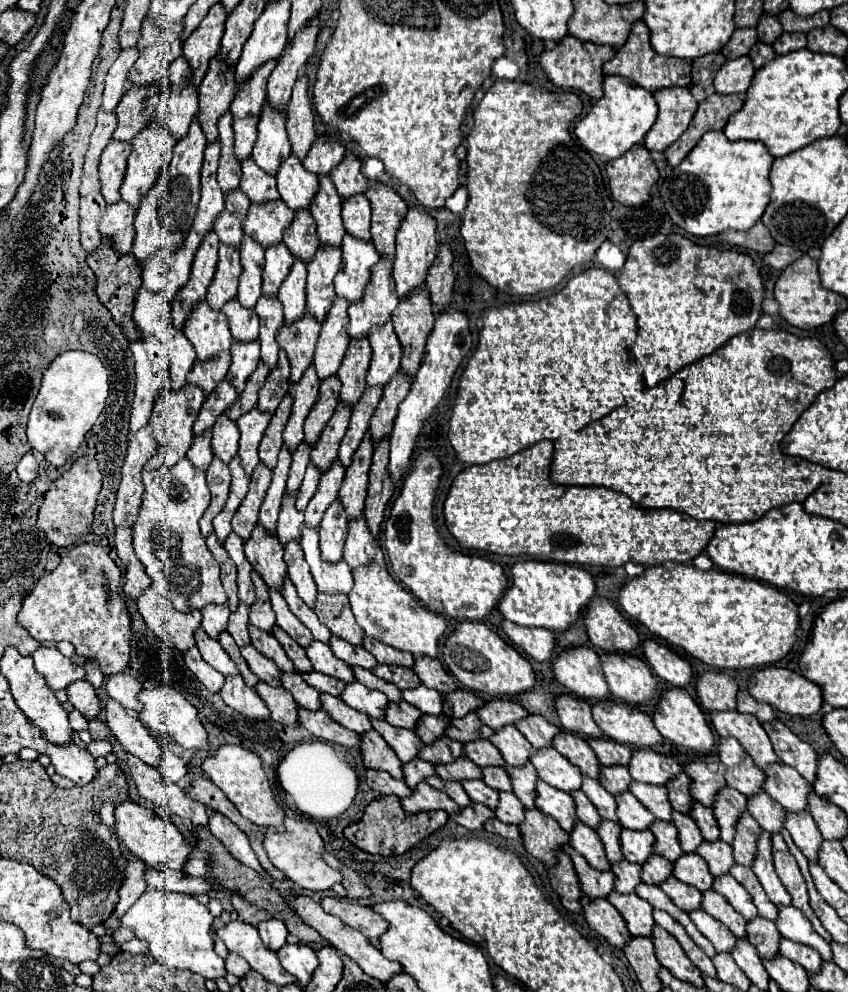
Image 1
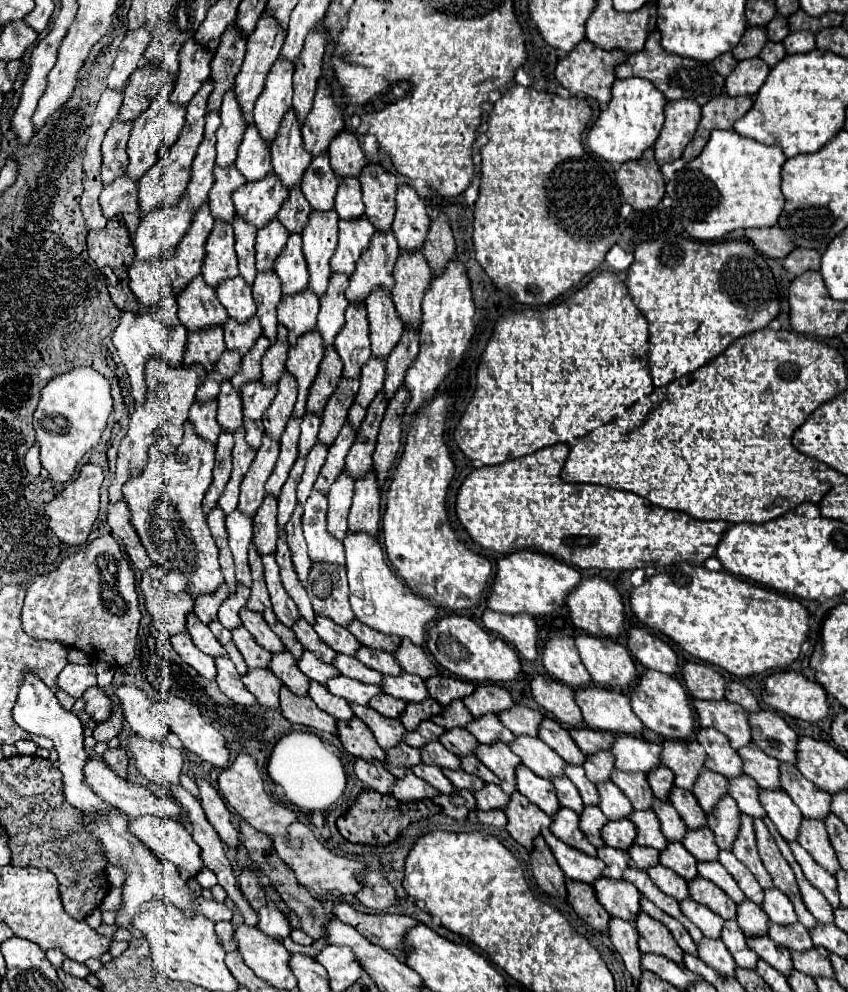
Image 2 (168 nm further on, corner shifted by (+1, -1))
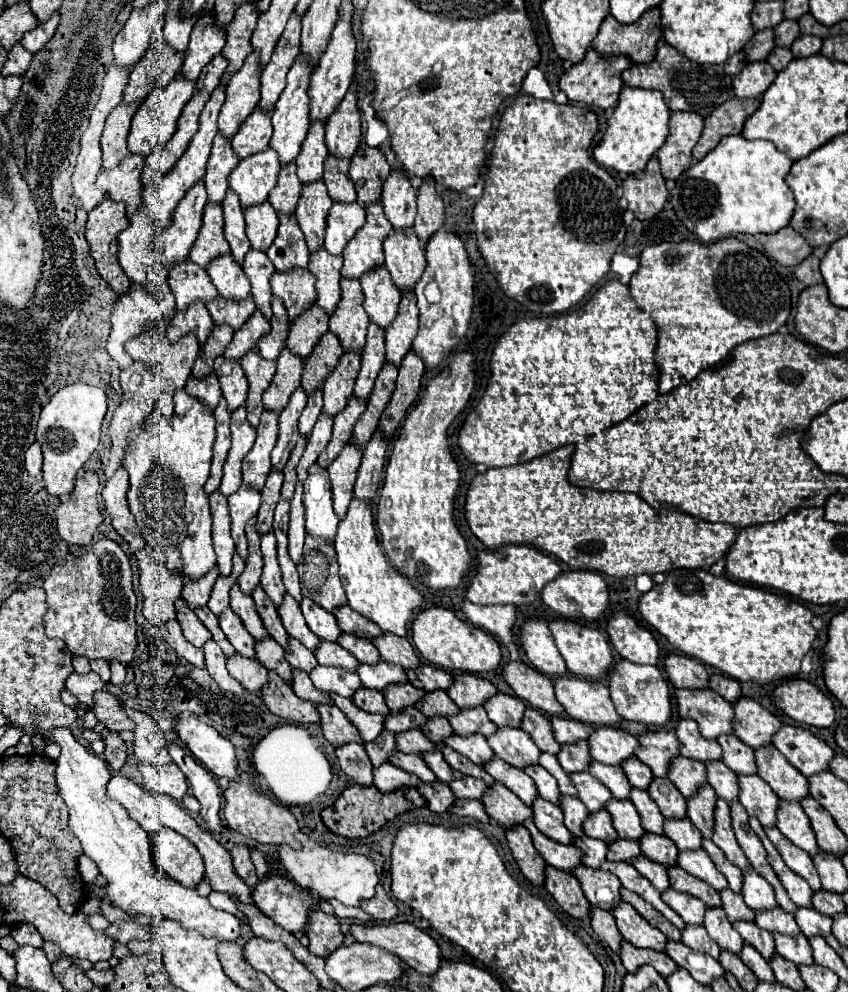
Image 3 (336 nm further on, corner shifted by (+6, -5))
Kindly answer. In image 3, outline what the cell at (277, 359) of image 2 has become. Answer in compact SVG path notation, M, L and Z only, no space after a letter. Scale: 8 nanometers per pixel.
M272 296L272 330L268 334L264 334L264 338L260 338L258 342L258 350L262 354L262 358L268 358L268 360L276 360L280 350L286 346L286 338L288 338L288 328L290 328L290 322L288 322L288 312L284 310L284 304L280 302L280 298Z

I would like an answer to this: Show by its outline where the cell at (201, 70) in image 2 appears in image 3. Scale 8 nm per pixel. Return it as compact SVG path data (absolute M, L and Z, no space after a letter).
M208 12L200 18L200 22L196 22L192 36L190 36L190 44L184 56L184 64L182 64L182 72L188 80L196 80L200 70L216 56L222 52L226 44L226 30L214 24L214 14Z

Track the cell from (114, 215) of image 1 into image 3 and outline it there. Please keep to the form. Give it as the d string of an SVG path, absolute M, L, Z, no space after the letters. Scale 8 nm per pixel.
M128 154L116 168L104 170L98 176L98 186L116 202L126 204L126 212L134 214L142 204L140 174L146 166L146 158L140 154Z

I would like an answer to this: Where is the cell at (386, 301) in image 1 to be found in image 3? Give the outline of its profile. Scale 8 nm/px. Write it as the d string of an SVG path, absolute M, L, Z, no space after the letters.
M382 204L364 206L366 210L366 224L356 232L356 238L348 242L344 248L344 278L360 278L364 272L384 264L384 250L382 242L392 230L392 224L386 220Z

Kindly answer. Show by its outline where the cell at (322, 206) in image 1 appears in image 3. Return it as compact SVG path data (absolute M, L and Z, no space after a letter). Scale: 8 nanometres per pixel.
M310 122L304 146L300 148L300 158L296 158L298 178L302 180L302 184L322 178L326 156L328 148L324 144L324 122Z

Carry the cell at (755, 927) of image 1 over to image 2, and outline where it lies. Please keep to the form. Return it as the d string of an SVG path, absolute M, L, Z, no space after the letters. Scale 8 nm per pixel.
M745 900L737 906L737 924L747 938L767 936L767 930L769 930L767 914L759 906L755 906L751 900Z

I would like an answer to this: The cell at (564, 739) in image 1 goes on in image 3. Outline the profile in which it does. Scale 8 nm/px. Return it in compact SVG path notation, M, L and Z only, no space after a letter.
M526 706L524 718L522 718L522 722L520 722L520 728L530 734L530 738L536 742L536 746L538 746L542 752L556 754L556 750L560 750L560 744L558 744L558 742L554 740L554 736L552 736L550 720L548 720L542 712Z

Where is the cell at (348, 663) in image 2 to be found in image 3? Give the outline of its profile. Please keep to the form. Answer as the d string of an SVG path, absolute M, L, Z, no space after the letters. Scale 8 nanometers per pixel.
M320 640L314 656L316 656L318 664L322 664L322 666L342 666L342 668L348 668L352 672L358 666L358 660L348 650L344 650L340 644L336 644L336 642Z

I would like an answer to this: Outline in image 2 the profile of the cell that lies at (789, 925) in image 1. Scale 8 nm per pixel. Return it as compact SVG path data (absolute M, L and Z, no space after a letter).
M777 888L765 890L765 900L763 900L763 906L761 908L765 910L765 914L769 916L769 920L773 924L789 926L789 924L795 924L797 922L797 914L795 914L793 904Z

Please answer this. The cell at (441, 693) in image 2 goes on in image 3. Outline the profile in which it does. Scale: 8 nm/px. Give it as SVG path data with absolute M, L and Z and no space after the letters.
M420 664L416 670L406 670L406 674L408 674L408 680L424 692L448 690L448 686L452 684L452 674L430 664Z

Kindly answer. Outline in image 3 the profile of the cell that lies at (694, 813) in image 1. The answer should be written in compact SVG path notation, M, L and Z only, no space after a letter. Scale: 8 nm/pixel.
M654 778L648 786L650 798L658 804L662 816L666 818L686 818L686 798L672 786L666 778Z

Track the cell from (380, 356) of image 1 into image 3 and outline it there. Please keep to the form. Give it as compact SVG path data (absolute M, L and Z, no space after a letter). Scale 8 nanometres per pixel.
M384 266L382 270L368 270L368 274L360 278L360 284L366 296L364 310L374 324L386 328L398 314L398 302L402 298L402 294L398 294L400 290L396 290L396 284Z

